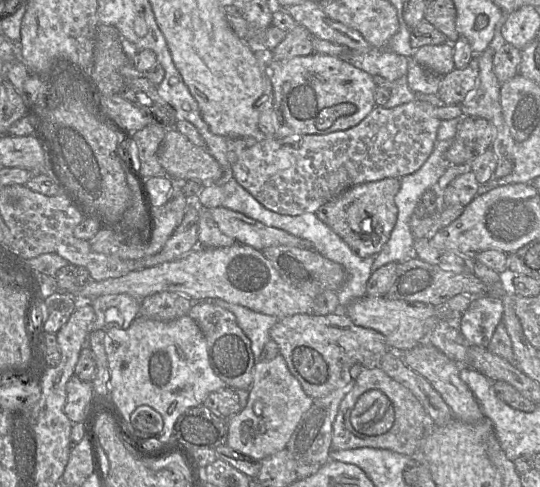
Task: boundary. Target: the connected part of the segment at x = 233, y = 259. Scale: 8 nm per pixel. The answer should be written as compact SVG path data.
M234 243L227 247L200 247L188 255L150 268L132 271L118 278L91 280L76 293L67 293L79 302L98 296L126 293L138 300L158 292L176 292L188 299L222 299L278 319L294 314L313 313L314 298L287 284L271 262L251 246Z

